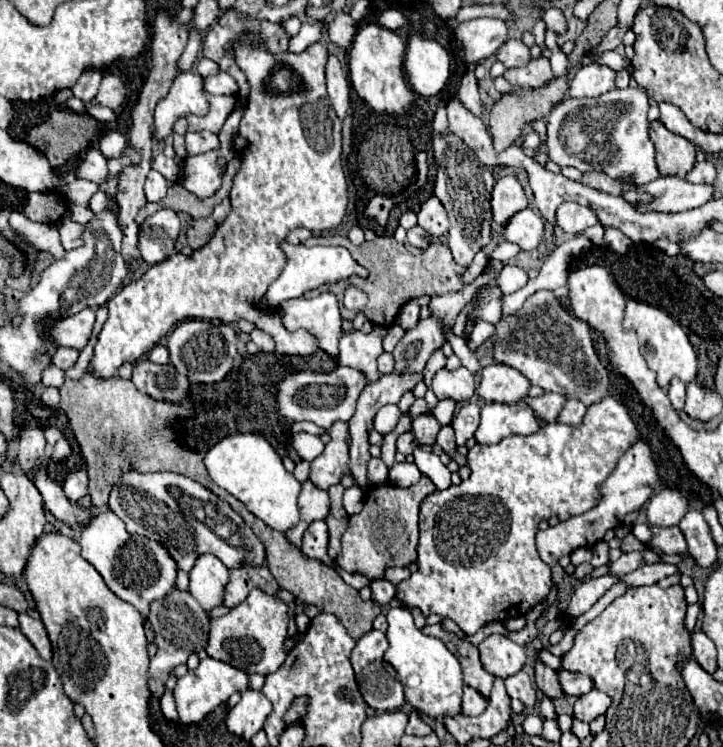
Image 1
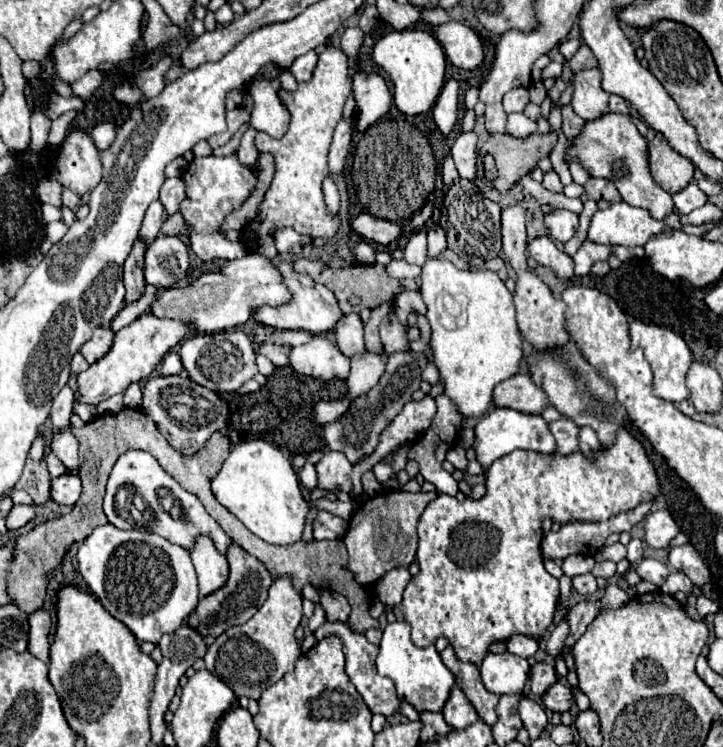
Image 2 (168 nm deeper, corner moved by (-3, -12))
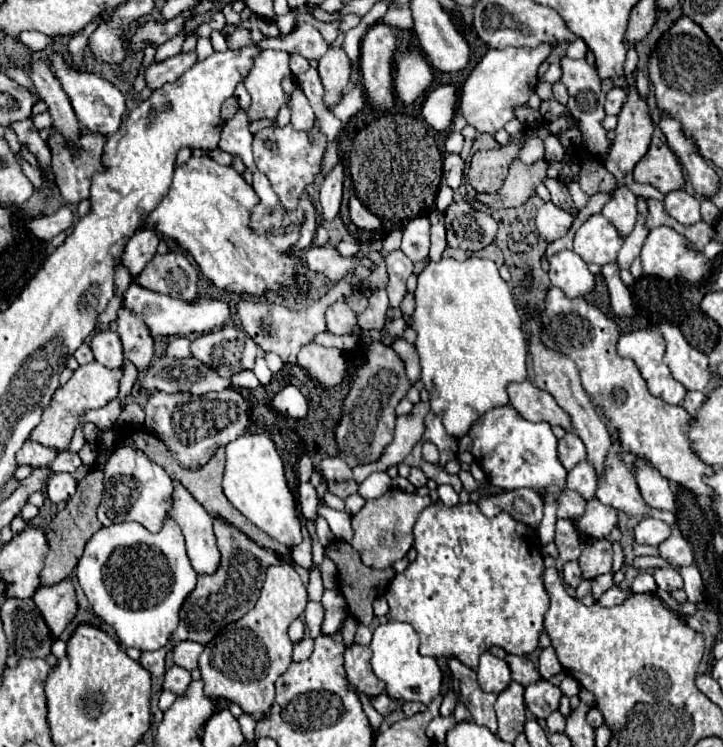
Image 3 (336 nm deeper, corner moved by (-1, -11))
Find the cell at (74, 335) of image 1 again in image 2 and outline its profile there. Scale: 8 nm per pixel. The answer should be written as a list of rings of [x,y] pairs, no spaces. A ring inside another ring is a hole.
[[[95,328],[93,336],[79,348],[79,352],[85,356],[89,364],[97,362],[111,346],[113,340],[113,330],[111,328]]]

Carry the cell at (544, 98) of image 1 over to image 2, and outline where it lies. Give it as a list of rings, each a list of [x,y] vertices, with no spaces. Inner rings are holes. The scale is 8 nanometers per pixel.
[[[551,130],[547,134],[531,134],[517,138],[511,134],[491,134],[489,140],[481,146],[481,158],[491,154],[497,166],[497,178],[493,186],[499,192],[509,190],[523,174],[537,166],[537,160],[549,156],[551,148],[557,144],[557,134]]]

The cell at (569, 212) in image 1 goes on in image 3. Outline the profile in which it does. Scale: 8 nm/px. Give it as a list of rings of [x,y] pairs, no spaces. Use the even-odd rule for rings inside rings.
[[[547,201],[539,213],[537,213],[537,231],[539,235],[547,241],[547,243],[553,243],[555,239],[563,237],[567,233],[567,229],[571,227],[573,223],[573,217],[561,209],[557,209],[551,201]]]

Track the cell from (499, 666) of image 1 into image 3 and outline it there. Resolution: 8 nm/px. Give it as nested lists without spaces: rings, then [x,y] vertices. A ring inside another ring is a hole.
[[[483,653],[481,659],[479,659],[477,681],[479,681],[479,687],[483,691],[501,693],[511,683],[509,665],[503,659],[499,659],[499,657],[491,655],[491,653]]]

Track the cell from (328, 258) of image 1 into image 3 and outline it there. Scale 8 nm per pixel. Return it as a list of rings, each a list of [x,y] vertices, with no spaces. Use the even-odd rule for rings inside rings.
[[[131,283],[123,295],[123,307],[127,307],[131,313],[141,315],[141,319],[145,321],[147,329],[151,331],[153,337],[167,337],[167,335],[191,335],[191,333],[209,333],[217,327],[221,327],[223,323],[229,321],[231,313],[229,313],[229,305],[211,297],[197,297],[197,301],[193,303],[185,303],[181,299],[173,299],[149,289],[143,289],[137,283]]]

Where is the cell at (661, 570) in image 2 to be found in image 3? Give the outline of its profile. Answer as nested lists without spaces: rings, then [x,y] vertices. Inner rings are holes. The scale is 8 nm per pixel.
[[[655,569],[653,573],[657,585],[661,589],[667,589],[667,591],[675,591],[675,589],[683,589],[683,579],[677,571],[673,569]]]

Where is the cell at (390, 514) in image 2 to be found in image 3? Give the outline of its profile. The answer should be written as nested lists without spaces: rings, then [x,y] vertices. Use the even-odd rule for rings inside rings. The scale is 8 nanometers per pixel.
[[[389,489],[381,497],[365,501],[363,509],[353,515],[355,537],[351,541],[351,545],[359,551],[363,563],[373,569],[385,569],[403,559],[413,545],[413,525],[417,521],[417,515],[429,505],[429,497],[419,497],[401,489]]]

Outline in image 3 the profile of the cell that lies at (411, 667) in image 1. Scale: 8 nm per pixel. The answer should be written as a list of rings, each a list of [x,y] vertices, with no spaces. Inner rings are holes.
[[[399,621],[379,625],[373,631],[373,641],[369,647],[373,651],[371,667],[373,667],[375,675],[385,681],[385,685],[387,685],[385,691],[391,697],[397,697],[403,701],[429,703],[433,697],[439,695],[441,671],[433,657],[419,655],[419,637],[411,625],[399,623]]]

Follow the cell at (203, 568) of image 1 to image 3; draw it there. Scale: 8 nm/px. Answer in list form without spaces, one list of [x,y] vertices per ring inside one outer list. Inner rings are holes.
[[[173,479],[171,517],[179,523],[185,535],[187,557],[193,569],[197,573],[213,573],[219,567],[219,549],[213,535],[213,517],[177,479]]]

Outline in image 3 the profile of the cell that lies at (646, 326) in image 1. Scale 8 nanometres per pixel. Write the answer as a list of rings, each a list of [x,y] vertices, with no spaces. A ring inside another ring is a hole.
[[[639,329],[619,337],[617,355],[631,359],[647,381],[649,393],[661,397],[669,405],[679,405],[685,397],[685,387],[671,377],[669,367],[663,363],[665,341],[657,331]]]

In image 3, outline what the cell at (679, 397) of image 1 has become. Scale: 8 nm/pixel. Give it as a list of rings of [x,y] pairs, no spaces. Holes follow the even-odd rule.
[[[687,391],[687,395],[685,395],[685,399],[683,399],[683,409],[687,411],[687,413],[695,413],[701,405],[703,405],[703,401],[705,401],[705,393],[701,393],[701,391]]]

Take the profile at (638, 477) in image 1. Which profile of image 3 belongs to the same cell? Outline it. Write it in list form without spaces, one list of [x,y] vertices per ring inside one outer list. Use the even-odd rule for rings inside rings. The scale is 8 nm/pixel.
[[[597,499],[587,501],[585,515],[575,521],[575,527],[583,539],[589,541],[589,535],[593,539],[603,539],[611,533],[611,529],[617,527],[617,511],[599,503]]]

